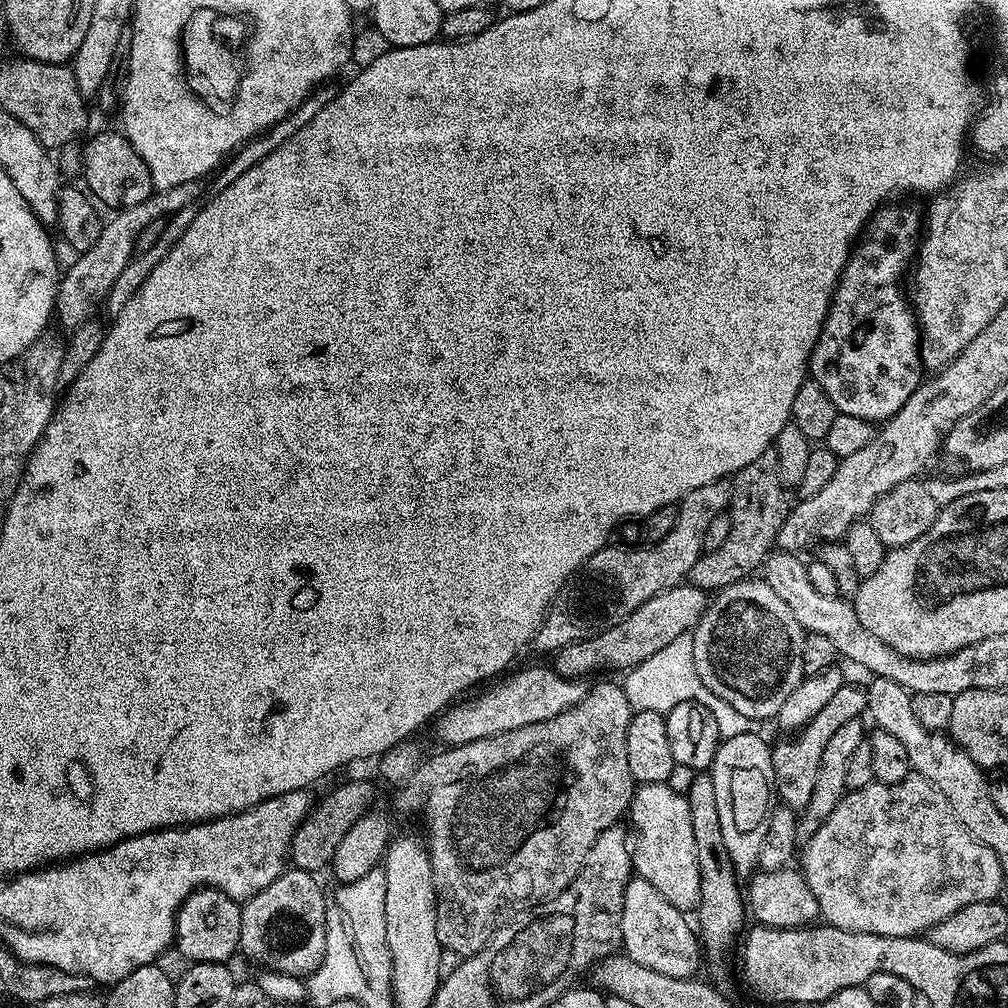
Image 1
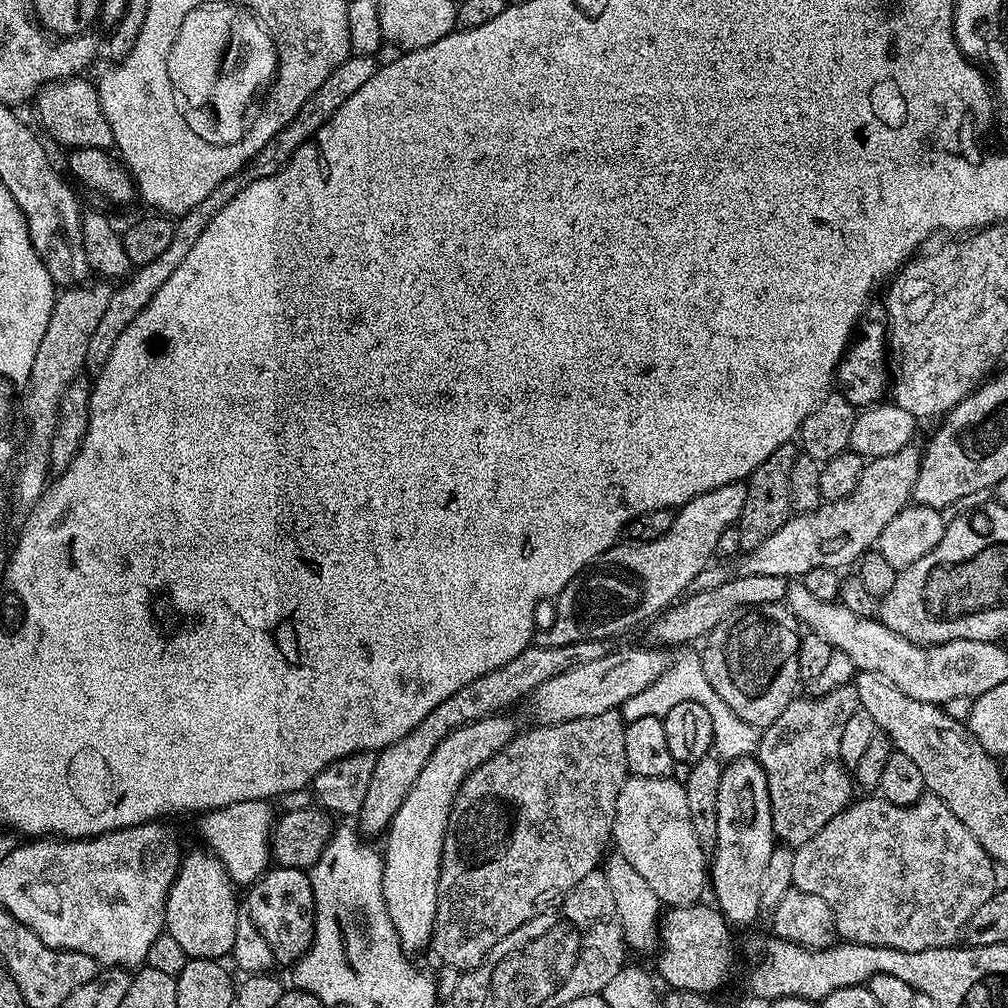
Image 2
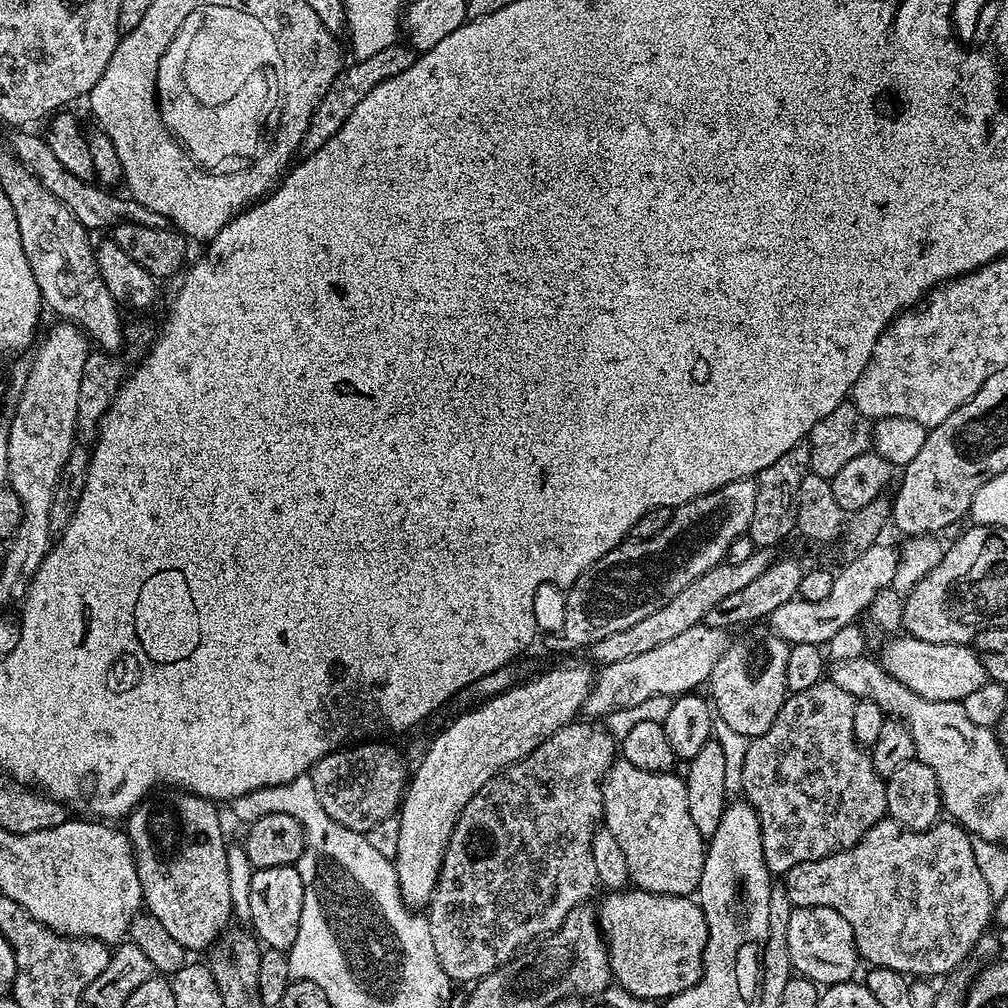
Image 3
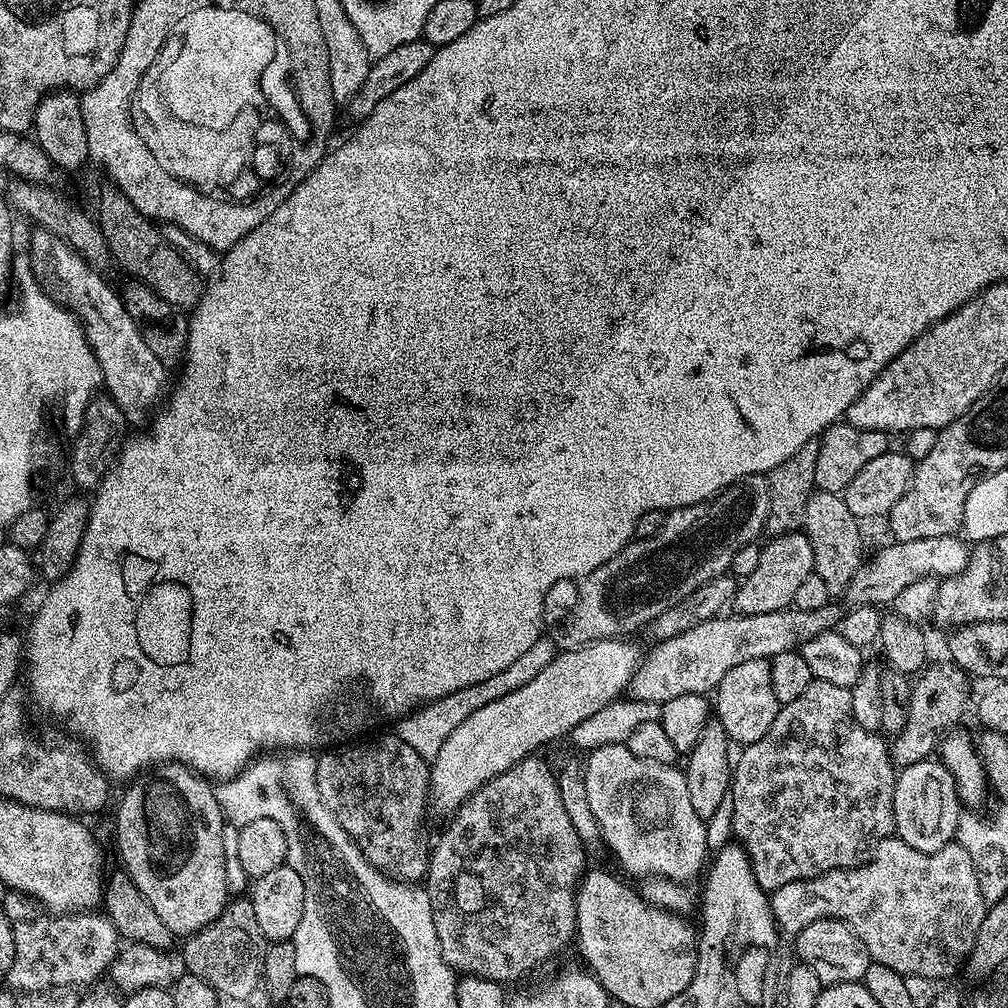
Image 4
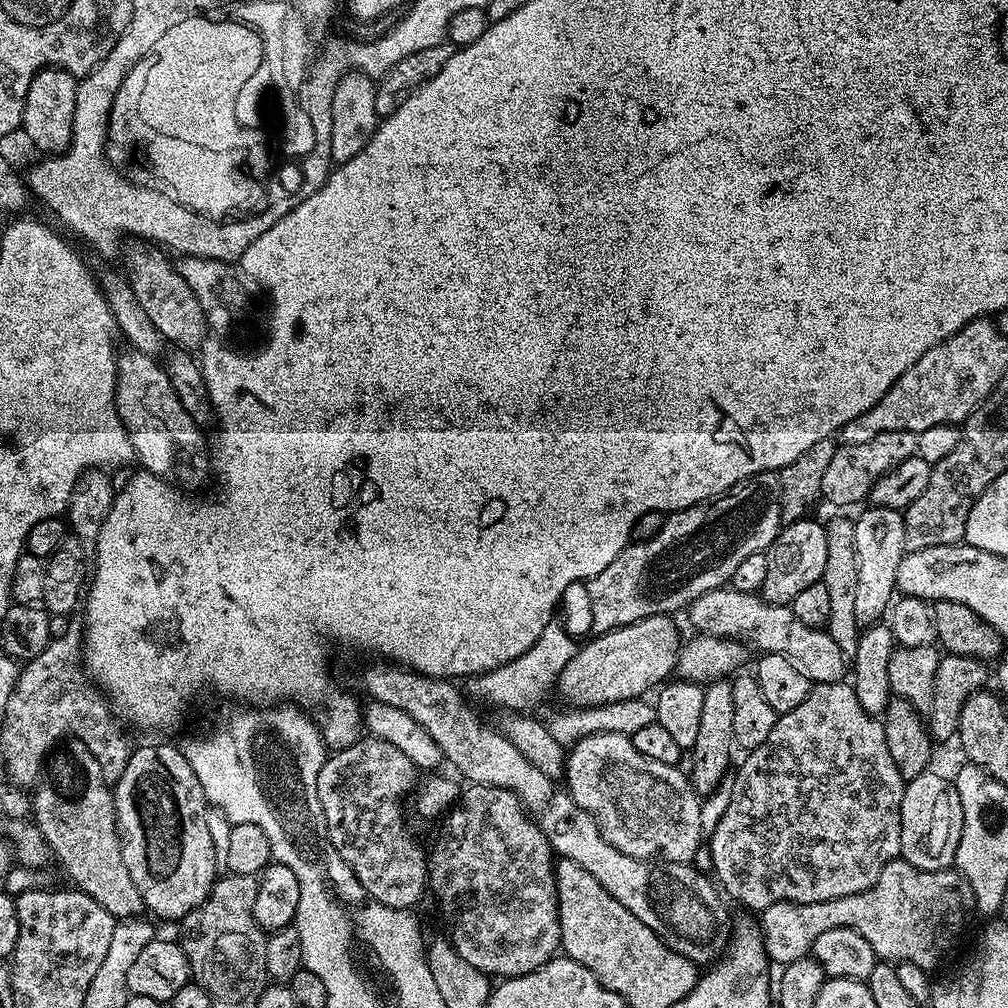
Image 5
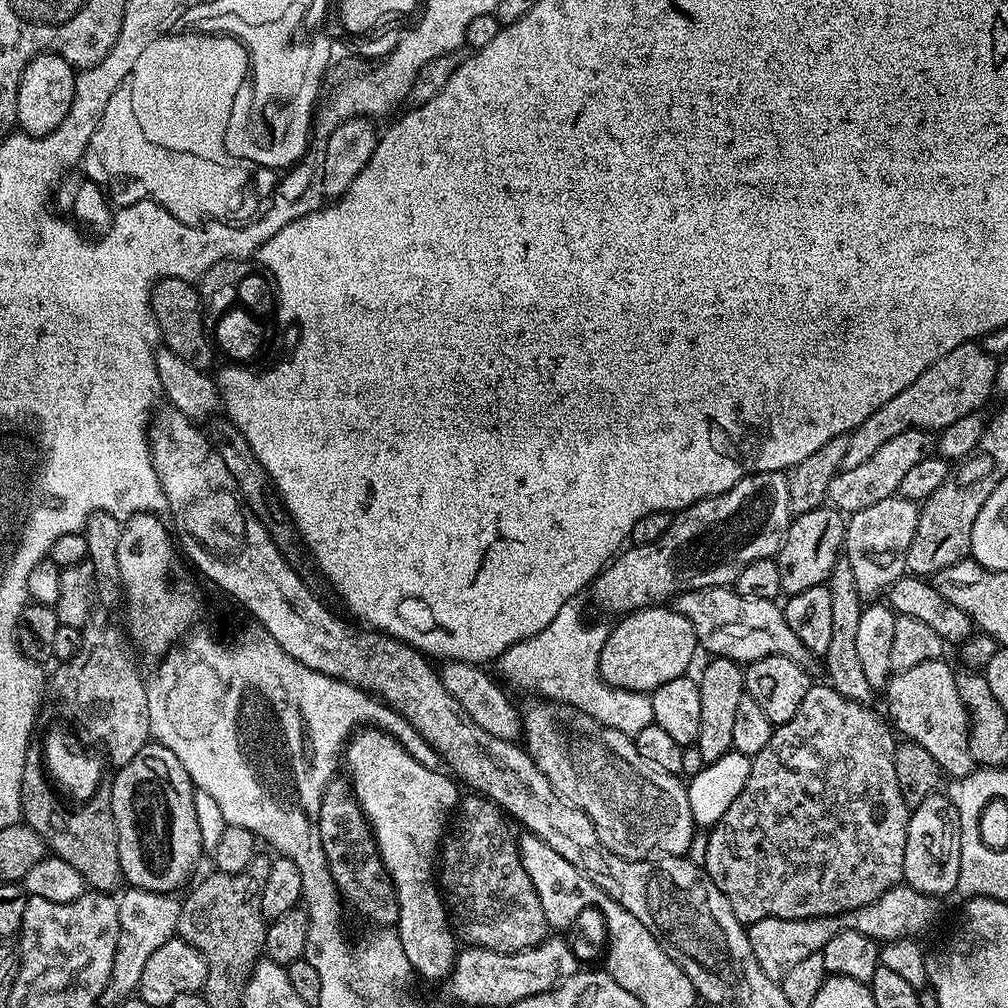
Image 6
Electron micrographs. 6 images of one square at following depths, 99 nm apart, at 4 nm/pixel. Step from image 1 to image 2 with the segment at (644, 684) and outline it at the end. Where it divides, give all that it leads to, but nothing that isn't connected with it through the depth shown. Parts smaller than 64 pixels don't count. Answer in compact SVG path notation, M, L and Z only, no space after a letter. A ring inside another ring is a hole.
M692 650L681 651L684 653L674 660L674 666L665 668L659 678L650 682L650 686L646 686L638 694L634 694L634 698L626 698L626 702L618 709L620 715L624 717L625 721L650 718L651 716L662 718L666 714L670 714L670 710L674 706L679 706L681 702L698 702L702 706L706 706L712 719L712 725L716 731L714 752L721 761L727 762L753 755L760 746L761 729L755 728L750 722L742 722L742 718L738 718L738 714L734 714L734 710L730 710L730 706L726 706L726 702L722 702L722 698L718 698L718 690L714 690L714 686L710 686L710 681L706 678L706 670L702 670L700 656L688 651Z

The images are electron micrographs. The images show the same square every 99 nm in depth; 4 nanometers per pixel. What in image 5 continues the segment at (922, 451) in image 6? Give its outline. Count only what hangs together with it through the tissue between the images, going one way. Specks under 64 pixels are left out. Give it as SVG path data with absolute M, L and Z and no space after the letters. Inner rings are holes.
M890 430L886 434L878 434L878 438L870 442L861 444L841 443L826 474L822 474L821 497L825 501L829 500L836 510L848 510L844 508L850 507L851 504L863 505L871 497L874 482L894 471L902 462L906 462L906 458L915 456L917 446L918 435L910 430Z

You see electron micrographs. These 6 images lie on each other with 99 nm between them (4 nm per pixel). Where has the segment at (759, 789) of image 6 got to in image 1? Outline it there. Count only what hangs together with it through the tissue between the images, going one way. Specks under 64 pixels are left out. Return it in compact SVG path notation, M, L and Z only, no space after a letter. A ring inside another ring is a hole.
M852 682L845 683L843 688L810 718L810 722L804 728L799 729L798 734L791 739L780 740L771 745L772 761L774 762L774 778L776 779L775 795L780 796L785 805L793 810L803 810L808 807L810 798L814 794L814 782L818 778L818 770L822 766L822 754L826 751L826 742L830 742L838 729L846 722L855 720L865 715L868 707L868 693L863 687L855 688Z

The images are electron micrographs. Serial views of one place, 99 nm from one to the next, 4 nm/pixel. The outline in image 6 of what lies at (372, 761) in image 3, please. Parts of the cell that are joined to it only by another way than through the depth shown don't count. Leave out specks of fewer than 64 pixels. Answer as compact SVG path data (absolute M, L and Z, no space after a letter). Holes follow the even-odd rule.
M333 778L329 780L322 794L322 806L318 810L318 834L322 838L322 850L326 850L326 862L332 871L332 877L341 897L356 912L361 912L372 926L392 926L398 918L396 891L392 888L392 880L384 870L380 861L380 853L376 850L376 840L372 836L372 827L356 802L347 779Z

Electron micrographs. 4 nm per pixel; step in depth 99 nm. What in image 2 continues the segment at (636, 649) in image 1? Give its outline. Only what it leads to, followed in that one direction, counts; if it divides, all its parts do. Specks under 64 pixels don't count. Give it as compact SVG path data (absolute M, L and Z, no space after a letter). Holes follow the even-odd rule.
M774 574L733 575L732 579L714 590L692 592L685 595L679 602L665 608L647 625L647 628L649 627L647 643L668 649L675 644L691 645L688 644L691 640L703 641L712 633L714 626L718 626L718 622L722 622L742 608L750 608L757 604L781 603L788 595L788 585L789 581L785 577Z

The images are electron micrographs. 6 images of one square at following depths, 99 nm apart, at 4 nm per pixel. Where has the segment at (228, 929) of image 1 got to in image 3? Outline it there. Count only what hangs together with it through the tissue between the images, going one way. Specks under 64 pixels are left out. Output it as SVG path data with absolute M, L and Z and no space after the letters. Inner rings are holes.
M173 787L141 800L126 820L144 881L147 911L177 942L182 942L185 950L211 949L233 919L230 874L226 874L228 844L216 808L204 796Z

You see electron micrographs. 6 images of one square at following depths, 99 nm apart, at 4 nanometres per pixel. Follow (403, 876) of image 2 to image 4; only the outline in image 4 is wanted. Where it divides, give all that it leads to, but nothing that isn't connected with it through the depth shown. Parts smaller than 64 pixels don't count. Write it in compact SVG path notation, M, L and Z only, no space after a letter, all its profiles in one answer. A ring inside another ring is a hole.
M628 638L599 640L579 648L557 651L554 659L535 678L530 678L526 686L512 690L510 694L498 698L498 702L482 706L482 710L474 710L474 714L470 714L470 718L466 718L466 722L462 722L462 726L458 726L458 730L446 738L446 742L442 742L438 758L430 762L428 804L431 811L433 808L438 815L447 817L464 805L485 782L510 770L529 754L539 753L539 748L544 748L563 736L565 739L577 726L586 722L590 714L598 714L598 710L621 699L628 692L628 684L634 678L642 659L642 652L630 641Z

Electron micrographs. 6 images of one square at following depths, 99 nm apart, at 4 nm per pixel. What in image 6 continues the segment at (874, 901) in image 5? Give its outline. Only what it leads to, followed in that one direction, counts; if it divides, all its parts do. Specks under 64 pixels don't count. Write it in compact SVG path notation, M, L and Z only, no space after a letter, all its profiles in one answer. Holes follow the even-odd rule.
M897 886L886 890L886 894L882 894L882 898L878 898L873 904L851 909L843 916L819 916L809 920L767 916L747 925L750 950L754 950L754 958L758 958L758 966L766 974L766 978L779 982L786 978L786 973L797 962L802 962L802 958L810 958L810 954L823 952L826 942L830 942L834 934L845 928L855 928L877 942L919 937L919 932L926 931L935 922L936 915L940 912L936 904L939 904L937 897L928 896L925 892L907 886Z

